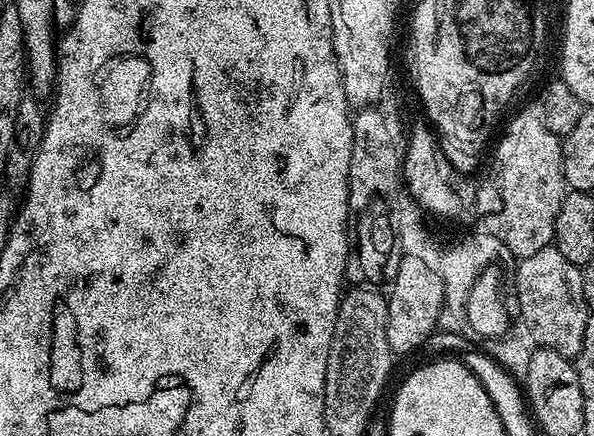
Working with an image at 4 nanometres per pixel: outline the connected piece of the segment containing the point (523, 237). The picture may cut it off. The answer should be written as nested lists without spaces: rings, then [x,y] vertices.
[[[533,100],[524,106],[508,122],[500,143],[496,146],[496,162],[500,165],[500,194],[498,201],[502,210],[487,219],[487,233],[498,236],[508,249],[513,259],[519,260],[526,256],[534,256],[534,252],[542,252],[553,245],[556,236],[556,217],[566,193],[564,173],[562,172],[562,138],[546,128],[546,120],[542,116],[539,101]]]

